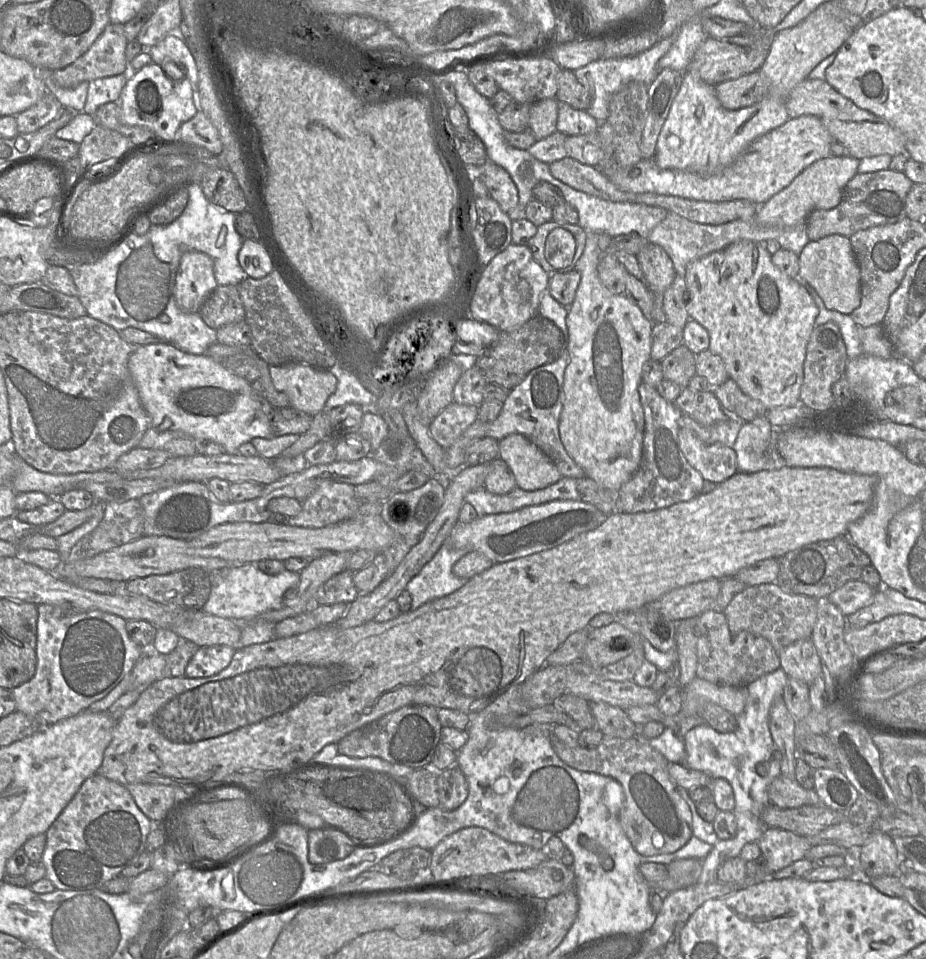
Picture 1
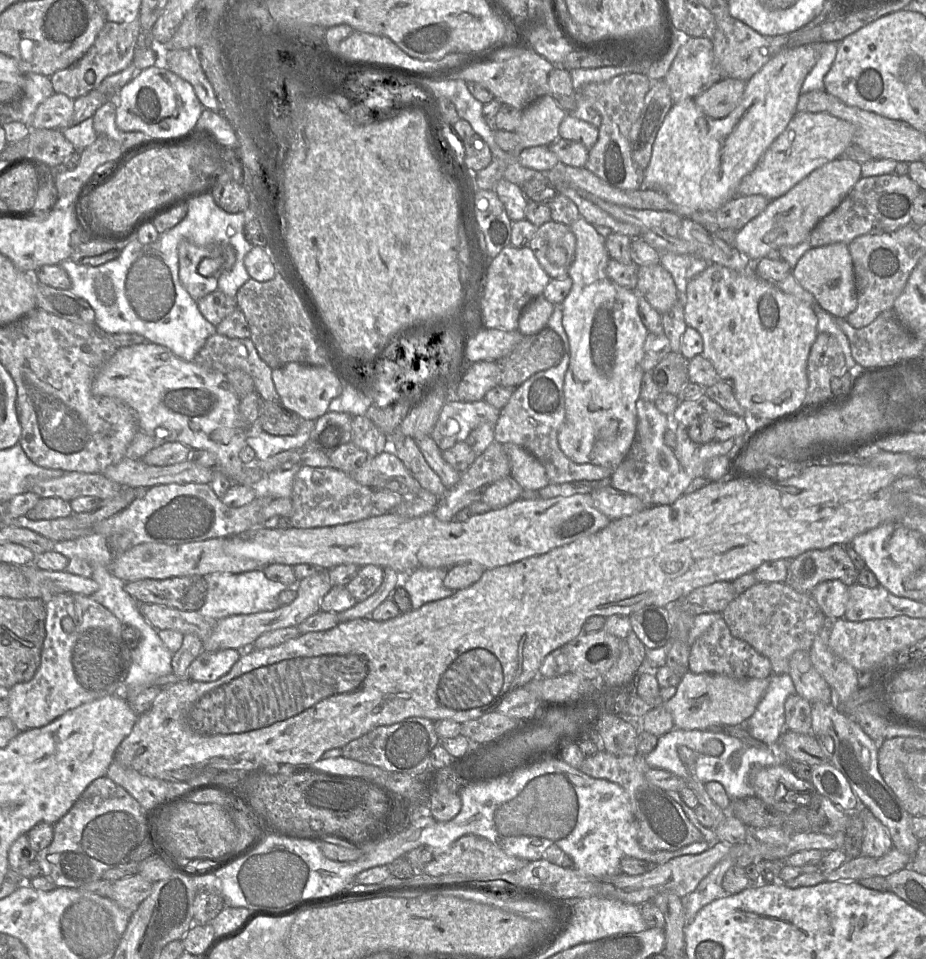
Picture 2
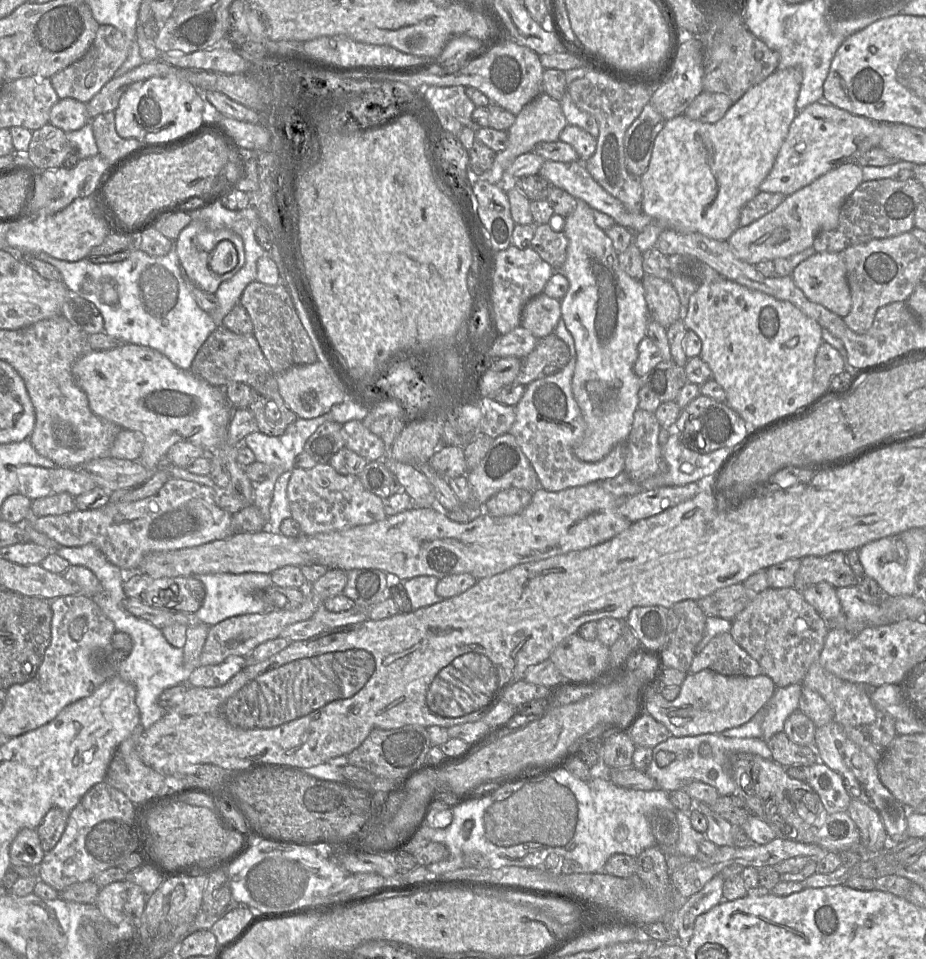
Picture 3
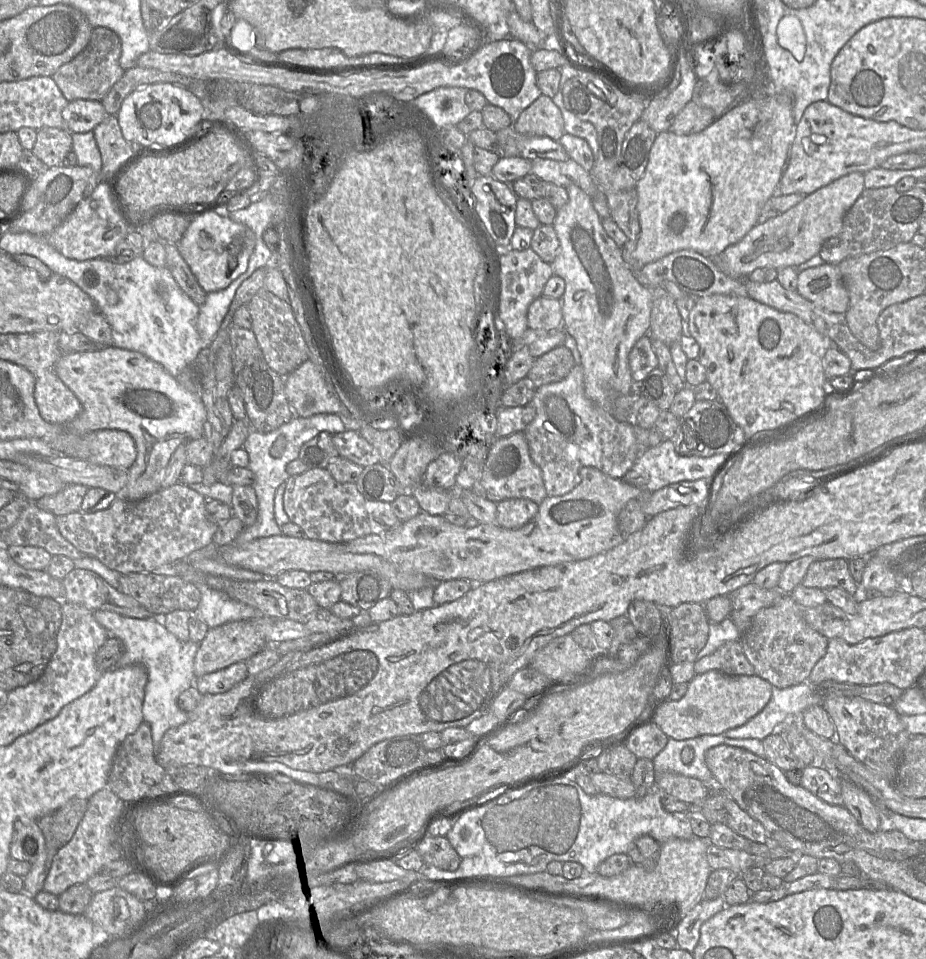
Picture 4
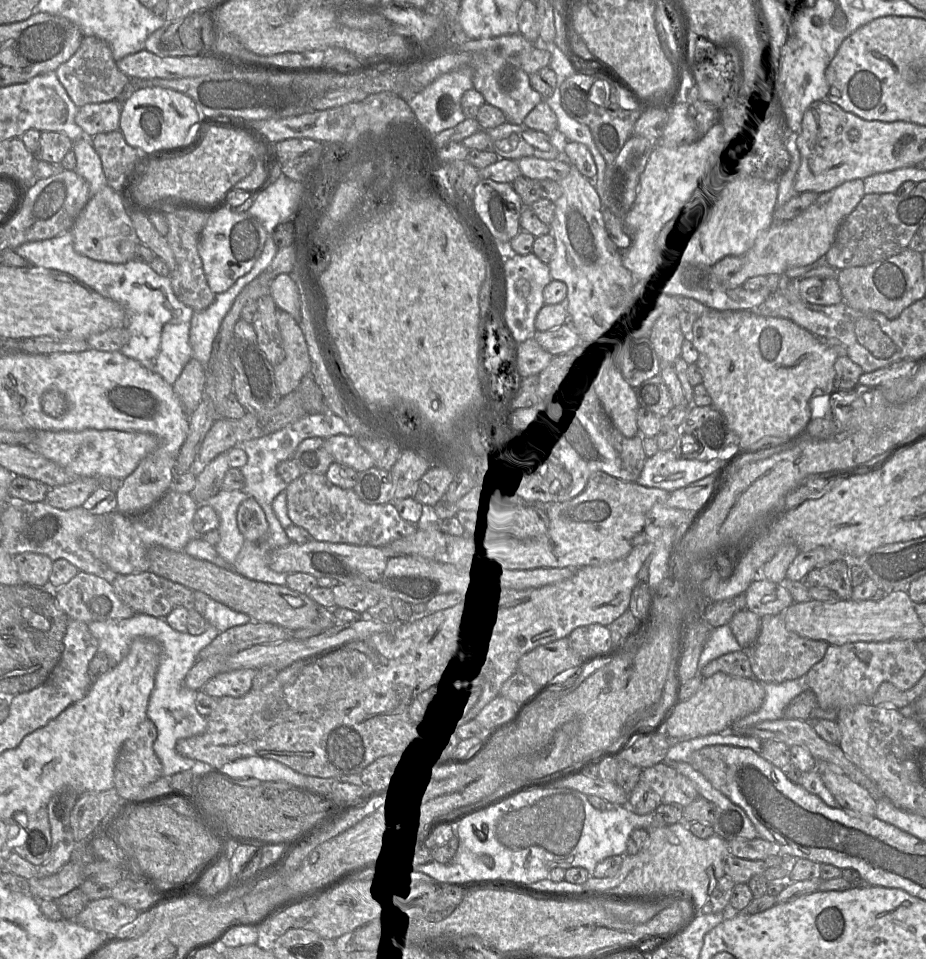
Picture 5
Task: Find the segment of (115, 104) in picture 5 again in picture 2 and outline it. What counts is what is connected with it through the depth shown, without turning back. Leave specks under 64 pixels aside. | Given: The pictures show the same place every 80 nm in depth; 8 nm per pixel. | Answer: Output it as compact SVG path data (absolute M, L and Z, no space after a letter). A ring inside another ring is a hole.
M54 93L37 108L31 128L65 129L66 127L72 127L70 126L70 119L72 118L73 113L74 99L63 93Z

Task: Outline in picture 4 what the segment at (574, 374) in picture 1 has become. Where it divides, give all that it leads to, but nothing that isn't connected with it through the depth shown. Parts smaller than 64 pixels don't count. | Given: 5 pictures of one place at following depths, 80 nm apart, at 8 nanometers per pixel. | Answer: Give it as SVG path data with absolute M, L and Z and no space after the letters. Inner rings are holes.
M570 185L566 188L569 200L557 210L556 218L553 223L553 228L560 242L560 252L554 262L551 264L555 275L561 277L566 284L565 293L562 297L562 312L563 312L563 328L575 340L577 349L581 357L581 367L584 374L585 393L589 399L601 407L606 408L609 400L614 394L629 395L633 394L633 379L629 368L628 356L635 343L642 337L648 335L650 329L651 308L653 302L653 291L641 285L636 279L634 271L623 260L622 251L616 243L606 234L602 225L602 220L593 205L593 199L586 194L582 189L575 185Z

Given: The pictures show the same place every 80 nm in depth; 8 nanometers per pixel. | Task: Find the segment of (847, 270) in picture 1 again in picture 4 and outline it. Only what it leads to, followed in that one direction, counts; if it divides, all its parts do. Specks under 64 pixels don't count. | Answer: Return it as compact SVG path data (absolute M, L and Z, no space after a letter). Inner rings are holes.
M824 263L799 272L797 292L828 312L846 313L849 308L849 294L838 265Z

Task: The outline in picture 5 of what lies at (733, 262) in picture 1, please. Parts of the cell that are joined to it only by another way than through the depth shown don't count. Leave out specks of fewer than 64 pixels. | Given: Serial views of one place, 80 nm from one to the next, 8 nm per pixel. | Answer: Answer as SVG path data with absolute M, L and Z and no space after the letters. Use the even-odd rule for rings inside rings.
M711 310L699 317L692 328L691 341L698 351L697 366L702 372L703 382L711 400L712 406L726 419L728 427L739 437L739 451L744 455L756 454L762 450L776 450L787 446L798 439L813 437L806 428L809 422L823 419L829 411L831 395L835 391L836 379L834 363L838 353L830 346L820 342L818 338L808 330L800 327L793 321L781 317L765 317L756 315L750 311L717 311Z

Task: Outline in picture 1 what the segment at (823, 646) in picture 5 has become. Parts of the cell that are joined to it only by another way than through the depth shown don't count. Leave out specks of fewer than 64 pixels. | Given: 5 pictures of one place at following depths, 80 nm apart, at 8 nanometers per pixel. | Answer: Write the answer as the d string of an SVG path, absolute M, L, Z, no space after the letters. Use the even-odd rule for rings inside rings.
M777 583L747 586L736 594L722 611L732 632L746 631L768 640L775 651L795 641L810 638L817 619L817 601L813 597L790 593Z

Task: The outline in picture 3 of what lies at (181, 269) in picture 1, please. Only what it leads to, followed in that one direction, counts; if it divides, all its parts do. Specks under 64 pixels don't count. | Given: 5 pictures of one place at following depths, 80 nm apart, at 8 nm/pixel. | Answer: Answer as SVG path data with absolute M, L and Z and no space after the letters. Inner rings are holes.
M192 220L180 232L178 238L175 240L175 246L184 275L191 283L209 293L215 293L222 282L233 277L245 264L245 249L242 238L230 229L211 230L202 221ZM223 240L228 240L235 245L239 254L239 263L229 273L217 274L209 268L208 259L217 244Z

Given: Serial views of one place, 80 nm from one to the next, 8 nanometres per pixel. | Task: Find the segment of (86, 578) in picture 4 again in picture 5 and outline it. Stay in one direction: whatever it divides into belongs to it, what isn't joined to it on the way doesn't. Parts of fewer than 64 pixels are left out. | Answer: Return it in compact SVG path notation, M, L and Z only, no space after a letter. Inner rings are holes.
M79 571L68 583L53 590L60 608L70 619L85 622L131 618L136 613L117 595L112 583L94 574Z

